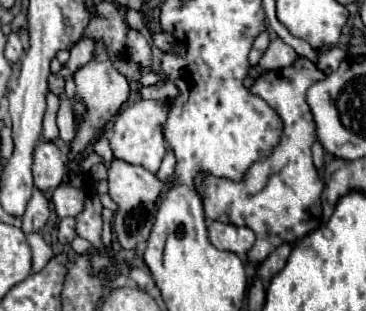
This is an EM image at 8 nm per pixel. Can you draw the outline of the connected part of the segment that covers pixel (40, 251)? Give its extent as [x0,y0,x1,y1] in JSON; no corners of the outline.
[26,233,54,271]

